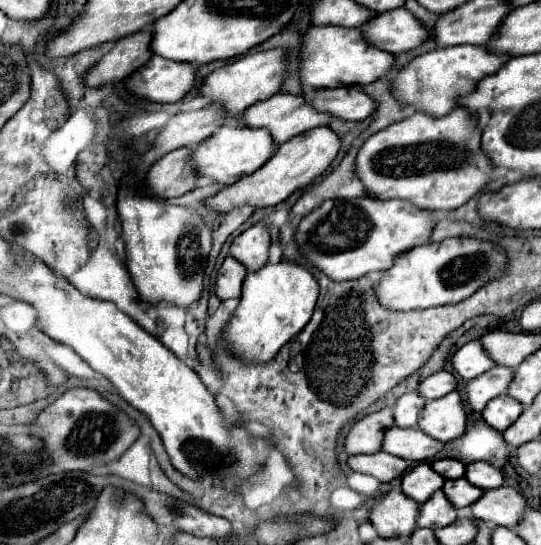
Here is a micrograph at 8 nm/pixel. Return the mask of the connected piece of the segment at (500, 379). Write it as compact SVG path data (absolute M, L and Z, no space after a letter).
M494 367L480 377L466 383L466 395L468 403L474 411L484 411L490 399L496 399L500 395L506 395L508 383L512 383L514 371L510 367Z

